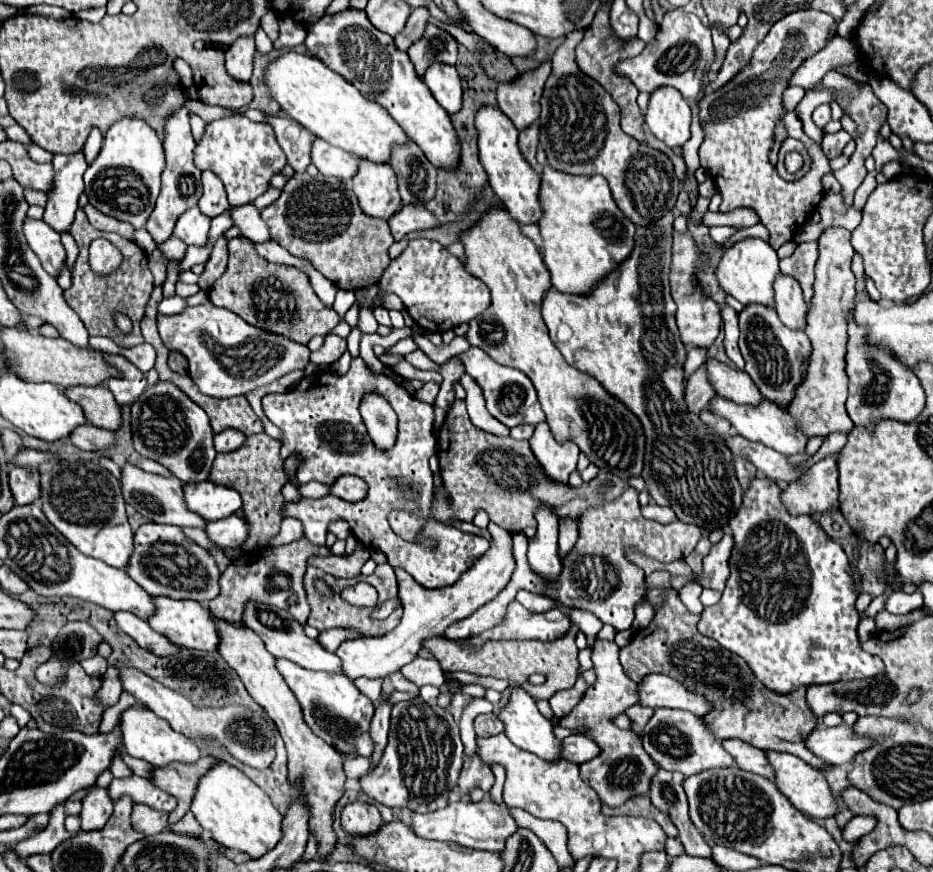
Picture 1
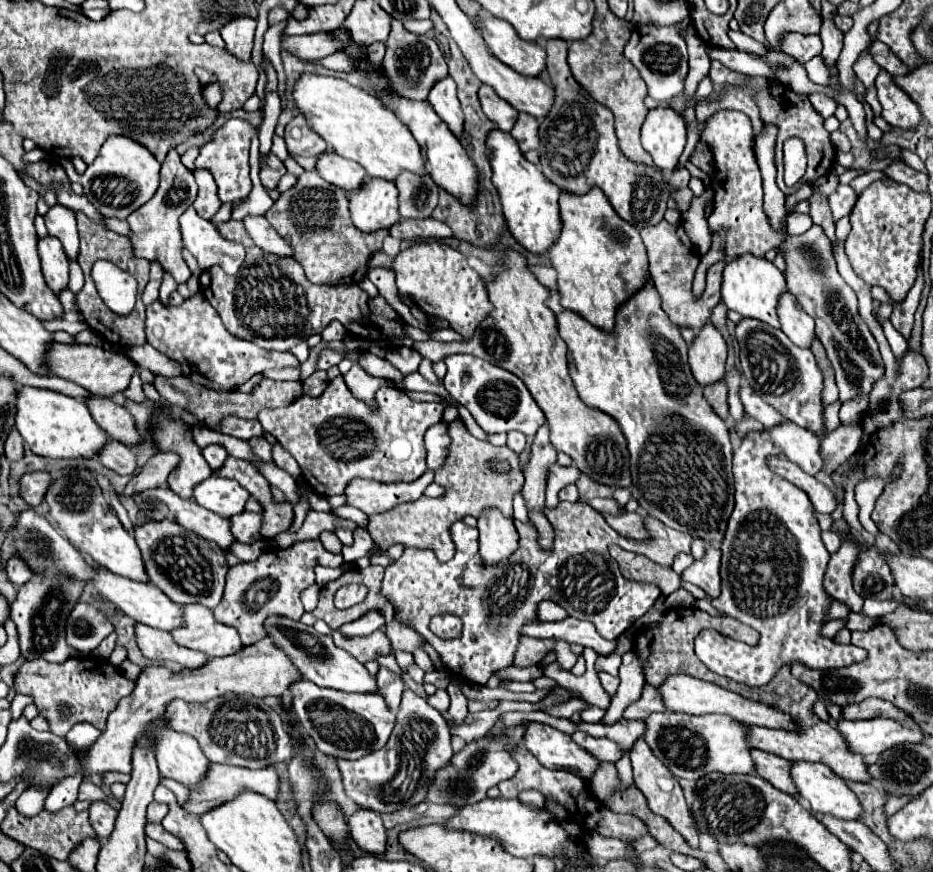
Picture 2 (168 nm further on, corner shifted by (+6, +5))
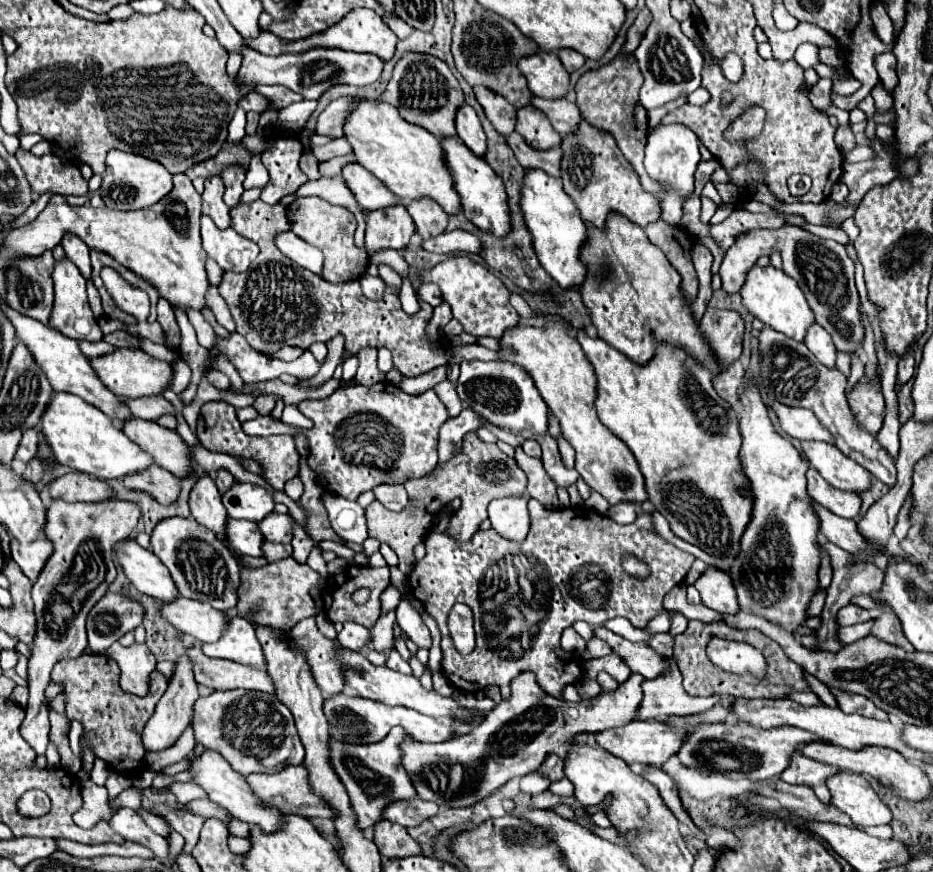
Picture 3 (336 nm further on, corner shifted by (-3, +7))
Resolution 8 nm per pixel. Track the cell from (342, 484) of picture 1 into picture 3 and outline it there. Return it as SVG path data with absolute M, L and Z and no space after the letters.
M379 485L373 493L389 511L403 511L407 505L407 491L403 485Z

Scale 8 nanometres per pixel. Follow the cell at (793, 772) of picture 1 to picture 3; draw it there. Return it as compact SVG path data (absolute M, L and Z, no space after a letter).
M839 773L829 779L831 803L847 813L857 827L891 823L891 809L873 791L863 775Z

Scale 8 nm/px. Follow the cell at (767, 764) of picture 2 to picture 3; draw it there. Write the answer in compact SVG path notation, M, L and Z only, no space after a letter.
M795 755L795 759L791 759L791 767L787 767L787 771L781 773L781 779L793 785L807 785L815 791L821 803L831 803L827 779L837 775L839 771L839 767L831 767L827 763L819 763L803 755Z

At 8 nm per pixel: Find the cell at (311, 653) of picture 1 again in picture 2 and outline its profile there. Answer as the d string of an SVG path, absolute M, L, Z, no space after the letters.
M270 615L264 621L264 629L268 637L274 641L274 645L288 655L292 665L302 673L304 679L310 679L322 687L340 689L340 691L356 691L356 693L374 693L376 691L376 677L366 673L366 667L354 657L350 657L344 649L338 649L332 641L332 635L320 635L314 631L314 627L304 625L300 621Z

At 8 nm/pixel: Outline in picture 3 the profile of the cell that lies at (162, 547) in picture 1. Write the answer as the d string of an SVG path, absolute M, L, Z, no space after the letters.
M169 517L157 523L151 535L151 551L169 569L183 597L209 603L219 611L231 611L237 605L237 589L241 585L239 563L235 563L227 547L223 547L223 543L219 543L211 531L195 523L195 519Z

